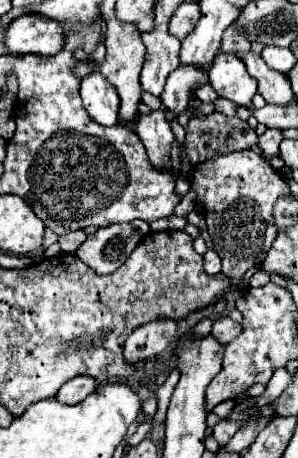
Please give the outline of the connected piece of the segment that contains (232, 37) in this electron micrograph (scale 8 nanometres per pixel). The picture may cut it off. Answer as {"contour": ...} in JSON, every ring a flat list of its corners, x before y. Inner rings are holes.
{"contour":[[228,28,224,32,220,52,234,52,238,56,238,54,244,54,248,50,250,50,250,42,242,40,242,36,238,36,238,32,234,32,234,28]]}

